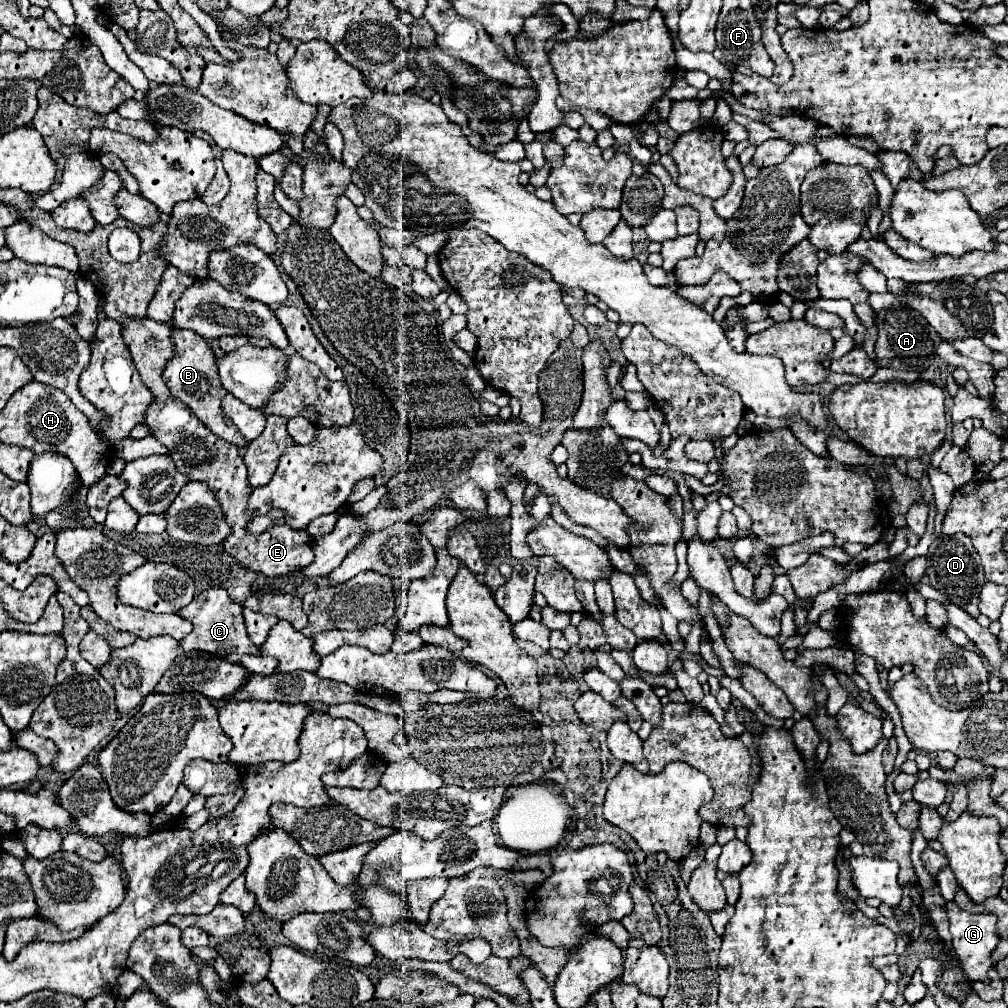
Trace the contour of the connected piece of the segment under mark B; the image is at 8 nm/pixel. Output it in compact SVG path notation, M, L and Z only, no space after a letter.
M173 328L171 340L173 340L173 358L163 368L163 380L165 380L167 388L171 390L171 396L175 396L187 408L191 408L191 412L215 436L219 436L219 438L243 448L247 442L243 440L243 436L239 434L235 424L231 424L231 420L225 418L223 412L221 412L221 400L225 396L225 388L219 382L217 366L215 366L215 354L209 348L209 344L205 342L205 338L201 338L197 332L191 332L191 330Z

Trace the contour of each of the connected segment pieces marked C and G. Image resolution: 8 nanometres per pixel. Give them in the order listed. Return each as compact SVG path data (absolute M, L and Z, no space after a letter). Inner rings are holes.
M219 586L201 592L197 598L193 598L191 604L187 604L179 612L179 616L191 620L191 624L193 624L193 632L181 640L183 650L197 648L197 650L203 650L203 652L209 652L215 656L223 656L231 662L239 662L239 658L243 654L257 654L259 648L249 640L249 636L245 632L245 622L243 622L241 610L243 608L239 604L235 604L233 600L229 600L227 592Z
M947 902L945 904L947 914L949 914L949 922L951 922L951 946L961 962L961 968L965 970L967 978L973 980L987 980L987 970L993 966L991 964L991 952L995 950L995 946L999 944L997 932L995 932L995 922L997 916L995 914L969 914L965 910L961 910L955 902Z

